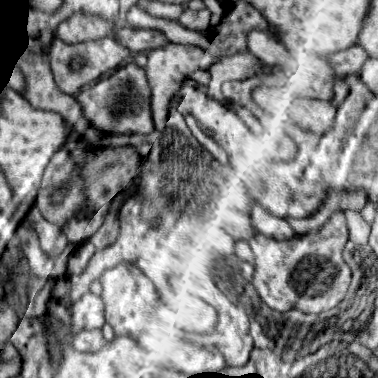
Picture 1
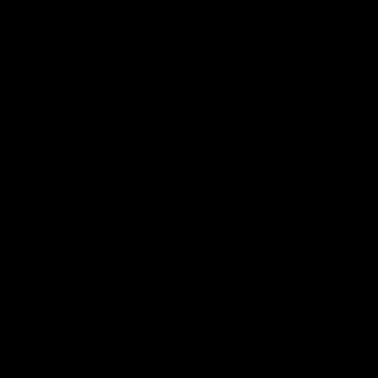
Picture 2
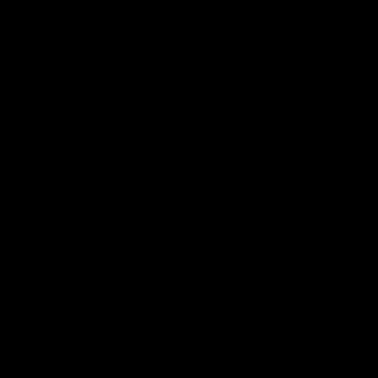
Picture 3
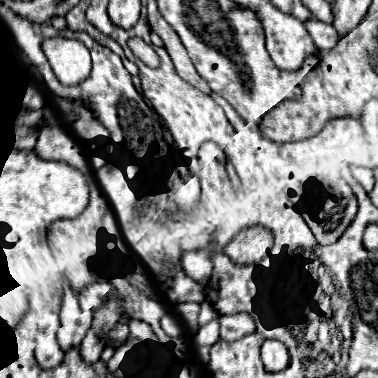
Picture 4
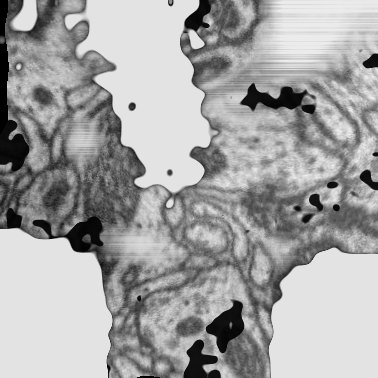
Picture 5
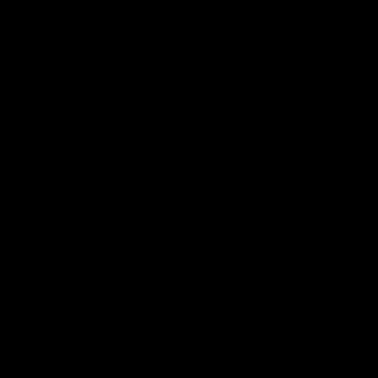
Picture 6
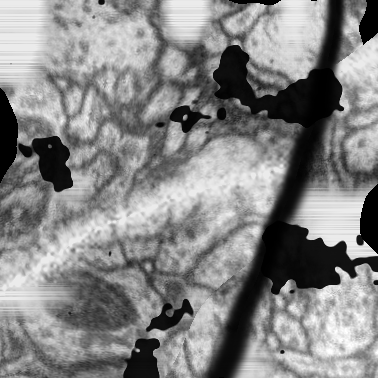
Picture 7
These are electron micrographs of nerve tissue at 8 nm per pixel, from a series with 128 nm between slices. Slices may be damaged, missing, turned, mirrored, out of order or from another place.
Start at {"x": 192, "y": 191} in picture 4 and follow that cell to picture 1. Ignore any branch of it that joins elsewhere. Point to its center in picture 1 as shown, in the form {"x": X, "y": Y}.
{"x": 167, "y": 66}

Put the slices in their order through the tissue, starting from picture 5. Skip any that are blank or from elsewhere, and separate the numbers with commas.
5, 7, 1, 4

